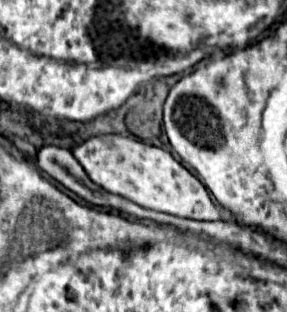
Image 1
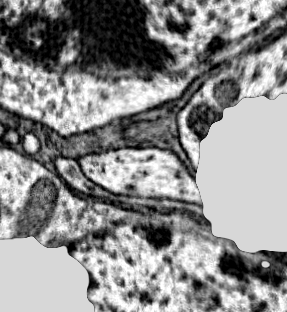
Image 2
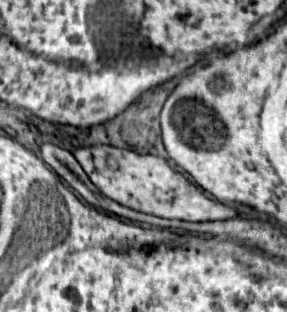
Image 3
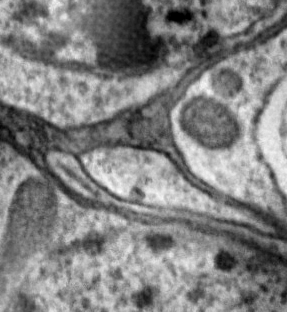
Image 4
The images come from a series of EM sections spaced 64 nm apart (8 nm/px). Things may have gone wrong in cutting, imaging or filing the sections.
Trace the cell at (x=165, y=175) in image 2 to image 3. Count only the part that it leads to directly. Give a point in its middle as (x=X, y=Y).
(x=142, y=183)

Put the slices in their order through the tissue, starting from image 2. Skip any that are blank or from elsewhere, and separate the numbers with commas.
2, 4, 3, 1

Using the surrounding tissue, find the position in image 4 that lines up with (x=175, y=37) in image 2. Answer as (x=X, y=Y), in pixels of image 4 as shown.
(x=175, y=28)

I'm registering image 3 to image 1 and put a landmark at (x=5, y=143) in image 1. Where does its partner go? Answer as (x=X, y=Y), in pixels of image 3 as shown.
(x=5, y=136)

